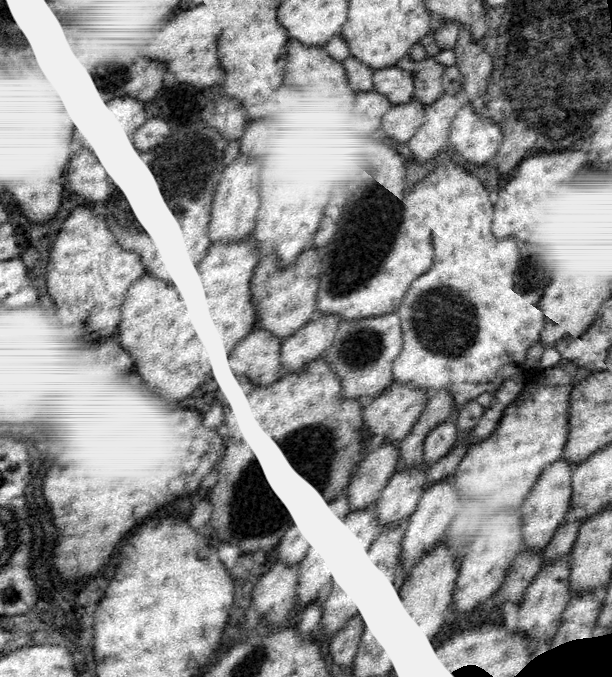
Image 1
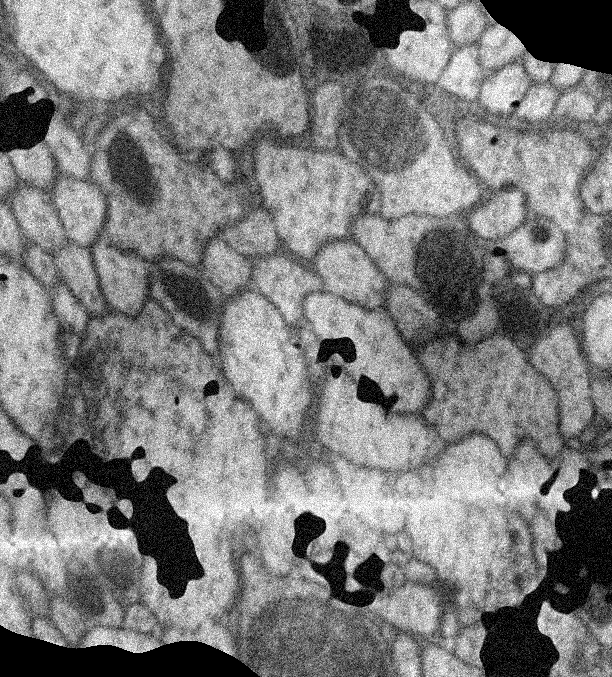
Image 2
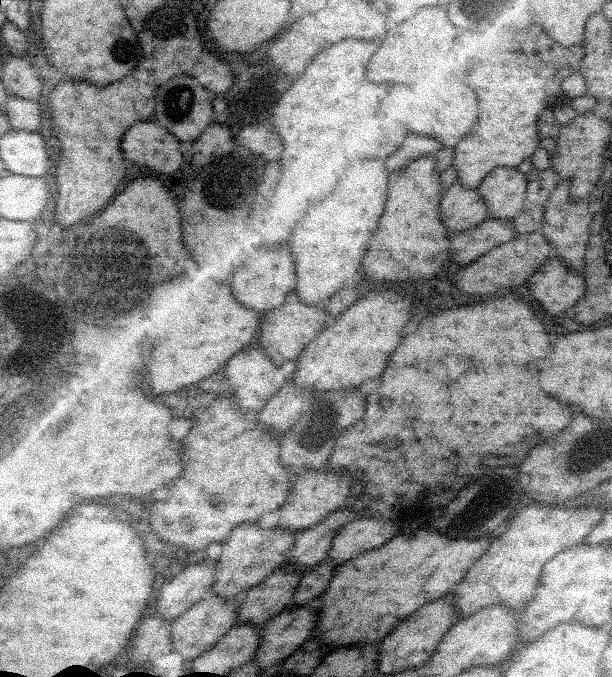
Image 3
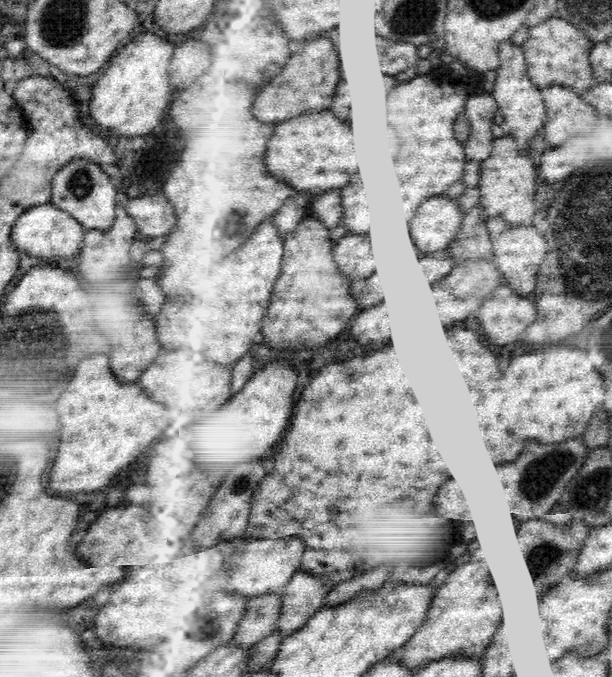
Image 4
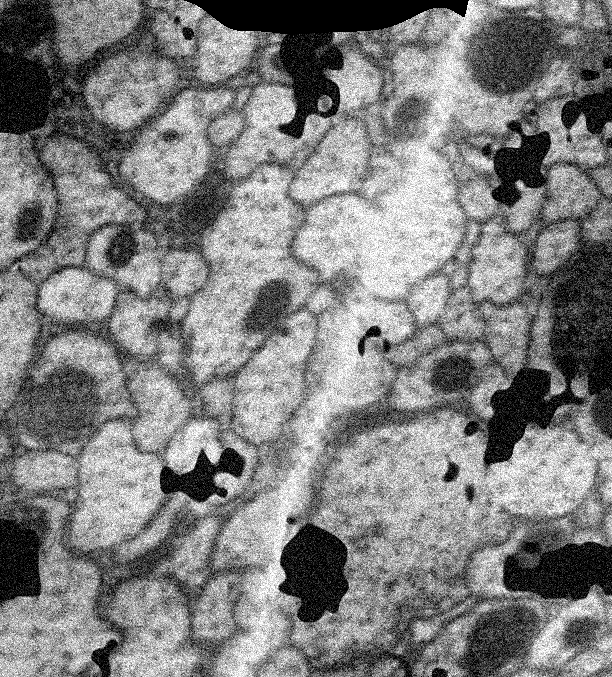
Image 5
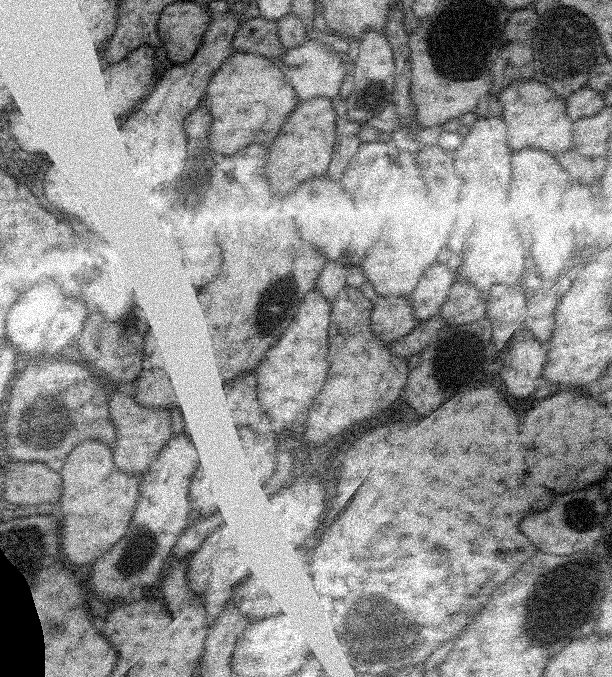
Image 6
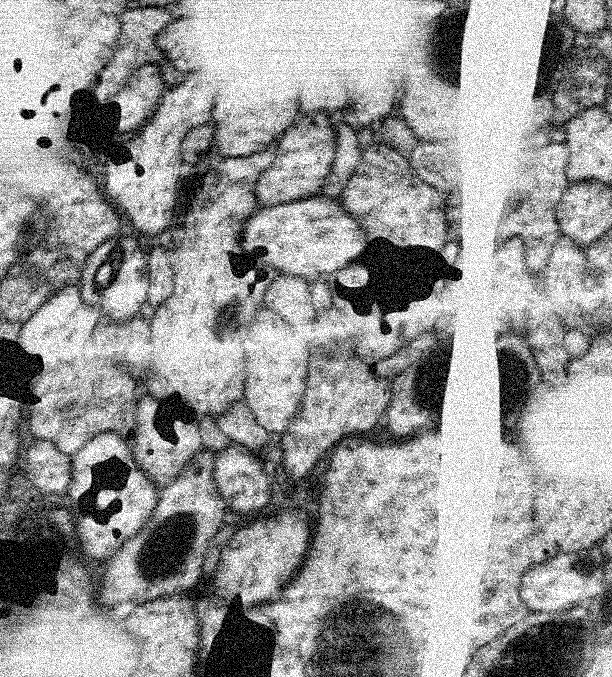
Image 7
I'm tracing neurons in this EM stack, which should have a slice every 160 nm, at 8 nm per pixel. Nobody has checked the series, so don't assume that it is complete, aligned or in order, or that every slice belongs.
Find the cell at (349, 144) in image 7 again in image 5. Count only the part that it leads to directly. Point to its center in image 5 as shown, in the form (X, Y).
(386, 169)

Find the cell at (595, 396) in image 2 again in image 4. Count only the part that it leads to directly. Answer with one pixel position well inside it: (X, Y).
(190, 58)

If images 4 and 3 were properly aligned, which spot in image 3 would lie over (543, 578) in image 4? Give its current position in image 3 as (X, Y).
(530, 566)

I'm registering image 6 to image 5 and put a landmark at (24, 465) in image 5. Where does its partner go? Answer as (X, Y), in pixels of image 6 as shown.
(22, 475)

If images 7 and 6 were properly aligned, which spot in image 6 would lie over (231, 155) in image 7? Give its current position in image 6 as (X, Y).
(227, 153)

